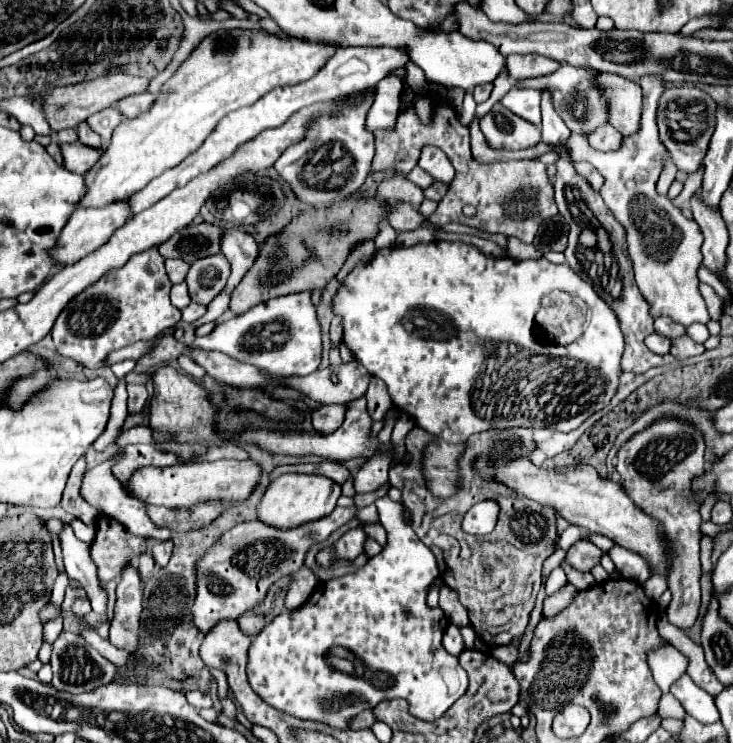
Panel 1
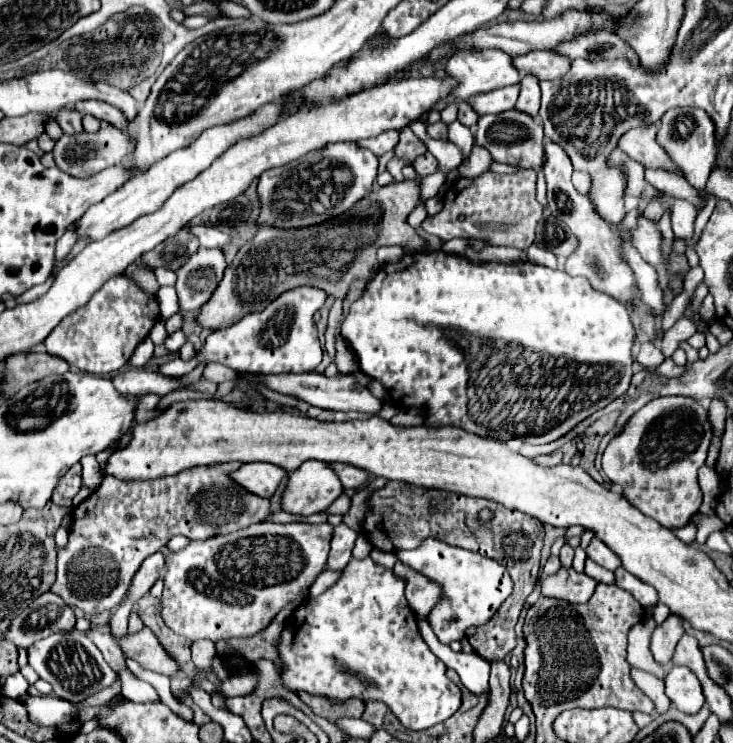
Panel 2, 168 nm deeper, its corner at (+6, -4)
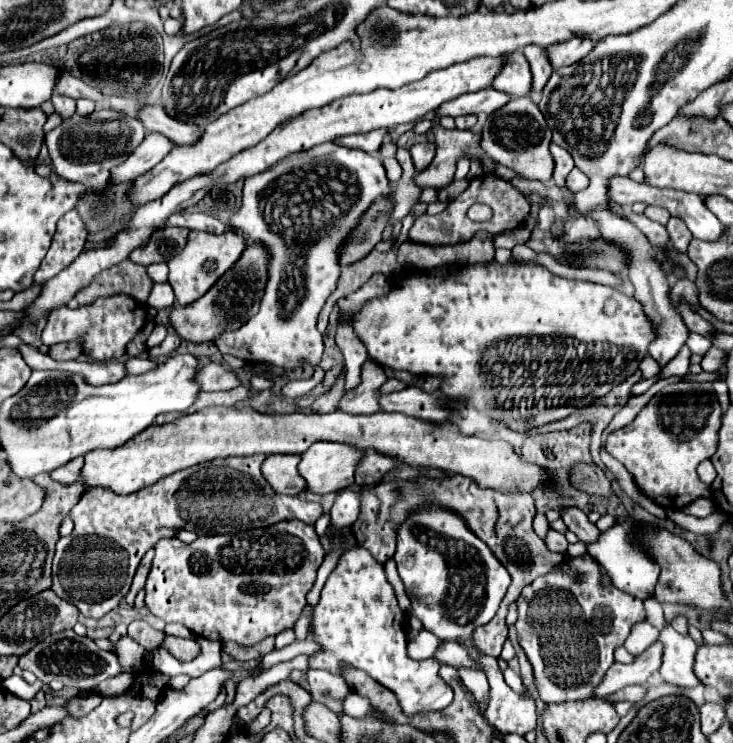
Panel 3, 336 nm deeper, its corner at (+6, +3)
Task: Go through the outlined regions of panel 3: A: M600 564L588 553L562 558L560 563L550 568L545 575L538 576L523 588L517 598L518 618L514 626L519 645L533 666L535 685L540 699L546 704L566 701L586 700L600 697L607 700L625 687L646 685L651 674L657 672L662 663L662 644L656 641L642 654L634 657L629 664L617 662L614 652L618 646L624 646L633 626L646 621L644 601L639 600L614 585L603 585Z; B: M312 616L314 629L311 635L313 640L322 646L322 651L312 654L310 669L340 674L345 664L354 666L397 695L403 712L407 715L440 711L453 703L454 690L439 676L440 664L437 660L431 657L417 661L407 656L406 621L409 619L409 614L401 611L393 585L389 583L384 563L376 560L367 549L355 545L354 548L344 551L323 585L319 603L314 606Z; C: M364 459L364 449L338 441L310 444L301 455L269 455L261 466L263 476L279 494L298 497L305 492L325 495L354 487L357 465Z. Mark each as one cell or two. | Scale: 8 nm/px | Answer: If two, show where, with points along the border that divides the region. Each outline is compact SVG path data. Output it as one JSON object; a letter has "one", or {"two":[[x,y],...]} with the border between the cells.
{"A":{"two":[[616,661],[606,670],[600,682],[593,689],[594,696]]},"B":"one","C":{"two":[[300,455],[297,469],[304,479],[308,491]]}}

